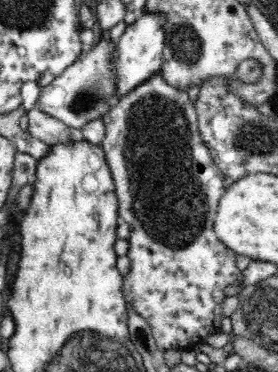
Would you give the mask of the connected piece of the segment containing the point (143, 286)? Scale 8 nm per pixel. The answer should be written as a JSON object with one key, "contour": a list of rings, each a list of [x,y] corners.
{"contour":[[[159,73],[150,77],[145,83],[138,85],[132,92],[128,93],[128,96],[119,100],[113,108],[102,115],[101,120],[103,120],[105,126],[105,137],[102,139],[100,147],[105,152],[115,183],[116,197],[118,198],[118,218],[127,222],[131,227],[129,253],[127,254],[130,268],[129,273],[123,275],[123,286],[121,287],[125,299],[135,308],[135,312],[141,314],[141,318],[145,319],[145,322],[150,325],[154,340],[161,351],[167,351],[167,349],[194,349],[195,346],[206,343],[209,335],[222,332],[221,321],[224,317],[222,316],[221,304],[226,297],[223,294],[223,289],[227,285],[235,283],[241,273],[235,264],[236,254],[216,239],[216,234],[212,228],[218,211],[217,203],[219,203],[221,193],[223,193],[221,189],[224,189],[223,179],[225,176],[217,168],[201,137],[196,107],[193,101],[189,99],[187,91],[184,92],[169,86]]]}

